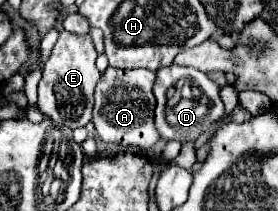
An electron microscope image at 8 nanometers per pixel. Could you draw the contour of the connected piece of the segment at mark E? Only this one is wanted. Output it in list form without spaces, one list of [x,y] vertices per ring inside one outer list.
[[[60,32],[60,38],[54,44],[52,56],[44,64],[42,80],[38,84],[38,108],[46,118],[54,118],[54,122],[72,130],[86,126],[92,120],[94,88],[102,76],[94,66],[96,56],[98,54],[90,34],[76,36],[70,32]]]

